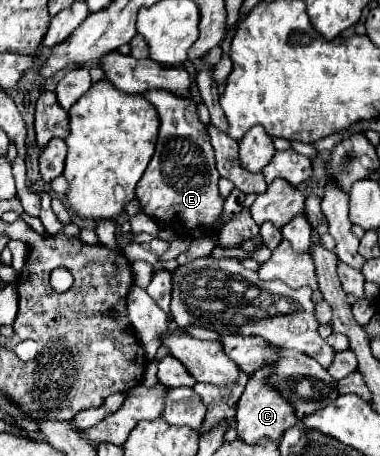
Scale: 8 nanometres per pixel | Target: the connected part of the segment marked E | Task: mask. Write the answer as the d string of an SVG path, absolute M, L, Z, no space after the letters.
M149 90L145 98L157 108L161 128L155 154L135 192L141 210L155 220L161 230L189 238L211 238L215 246L219 246L223 198L217 188L219 172L215 170L207 126L199 122L193 100L179 98L167 90Z

